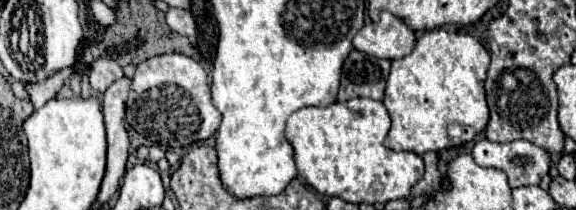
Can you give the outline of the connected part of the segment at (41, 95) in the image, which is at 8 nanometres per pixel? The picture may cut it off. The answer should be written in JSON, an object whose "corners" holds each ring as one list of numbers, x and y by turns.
{"corners":[[63,69,59,73,55,73,53,77,47,77,45,81,37,81,37,83,25,83,25,89,35,105,35,109,43,107,49,99,53,99,57,95,57,91,63,87,65,79,73,73,73,69]]}

